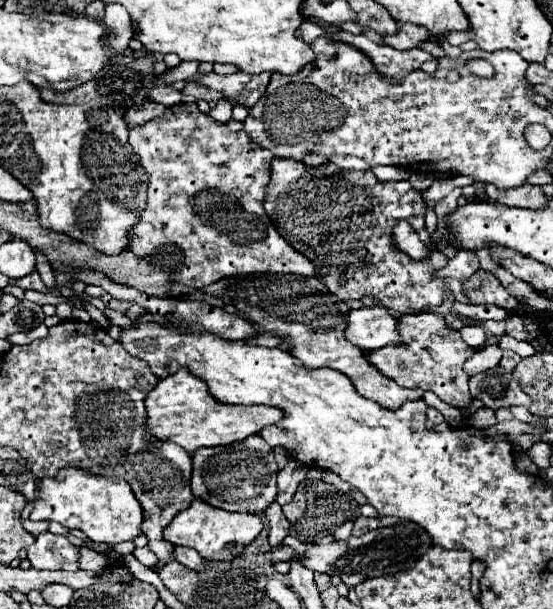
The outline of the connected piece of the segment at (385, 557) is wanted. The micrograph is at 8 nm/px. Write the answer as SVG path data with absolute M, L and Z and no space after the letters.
M382 517L378 529L372 529L362 537L348 537L346 541L332 541L328 545L310 545L310 553L306 553L306 565L310 565L312 571L336 575L348 587L352 587L370 577L396 575L412 569L416 561L430 547L432 541L428 533L416 523L394 519L394 517Z

